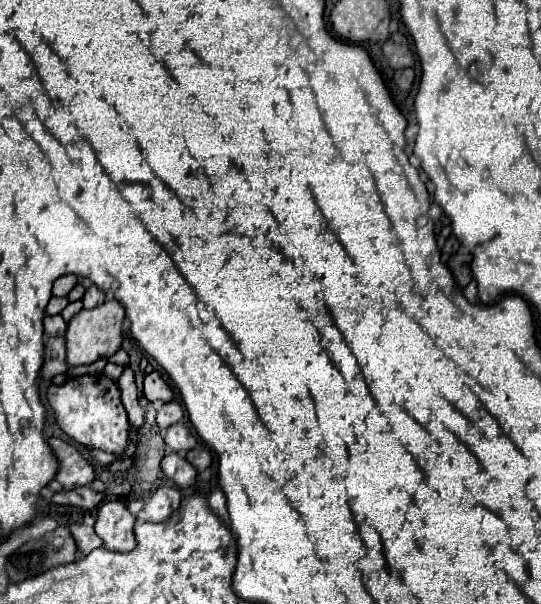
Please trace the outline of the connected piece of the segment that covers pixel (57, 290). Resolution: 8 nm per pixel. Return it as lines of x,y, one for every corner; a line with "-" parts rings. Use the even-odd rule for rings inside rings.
61,276
57,278
57,282
53,284
53,296
67,296
73,286
77,284
77,276

